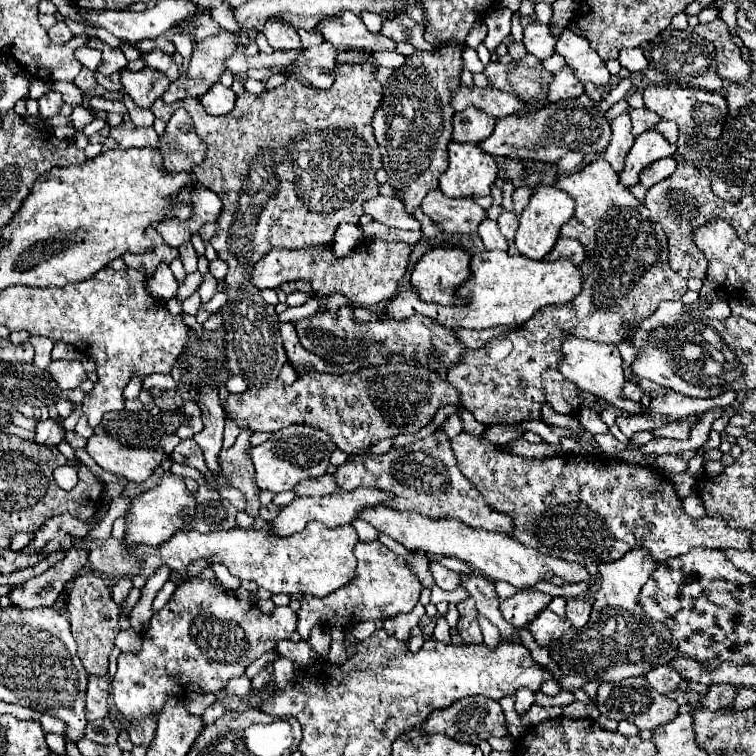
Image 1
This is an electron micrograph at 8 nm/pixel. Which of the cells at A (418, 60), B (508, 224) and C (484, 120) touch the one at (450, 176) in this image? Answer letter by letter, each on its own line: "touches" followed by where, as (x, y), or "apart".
A: touches (447, 163)
B: apart
C: touches (464, 142)

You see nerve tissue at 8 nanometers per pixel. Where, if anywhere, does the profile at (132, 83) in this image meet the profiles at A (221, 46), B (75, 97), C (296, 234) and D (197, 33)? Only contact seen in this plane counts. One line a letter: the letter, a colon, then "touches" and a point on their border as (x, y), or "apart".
A: touches (167, 89)
B: apart
C: touches (154, 101)
D: apart

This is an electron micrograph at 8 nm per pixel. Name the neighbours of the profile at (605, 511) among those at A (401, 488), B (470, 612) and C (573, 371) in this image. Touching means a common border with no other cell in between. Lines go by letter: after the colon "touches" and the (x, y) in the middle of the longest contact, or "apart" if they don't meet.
A: touches (479, 490)
B: apart
C: apart

